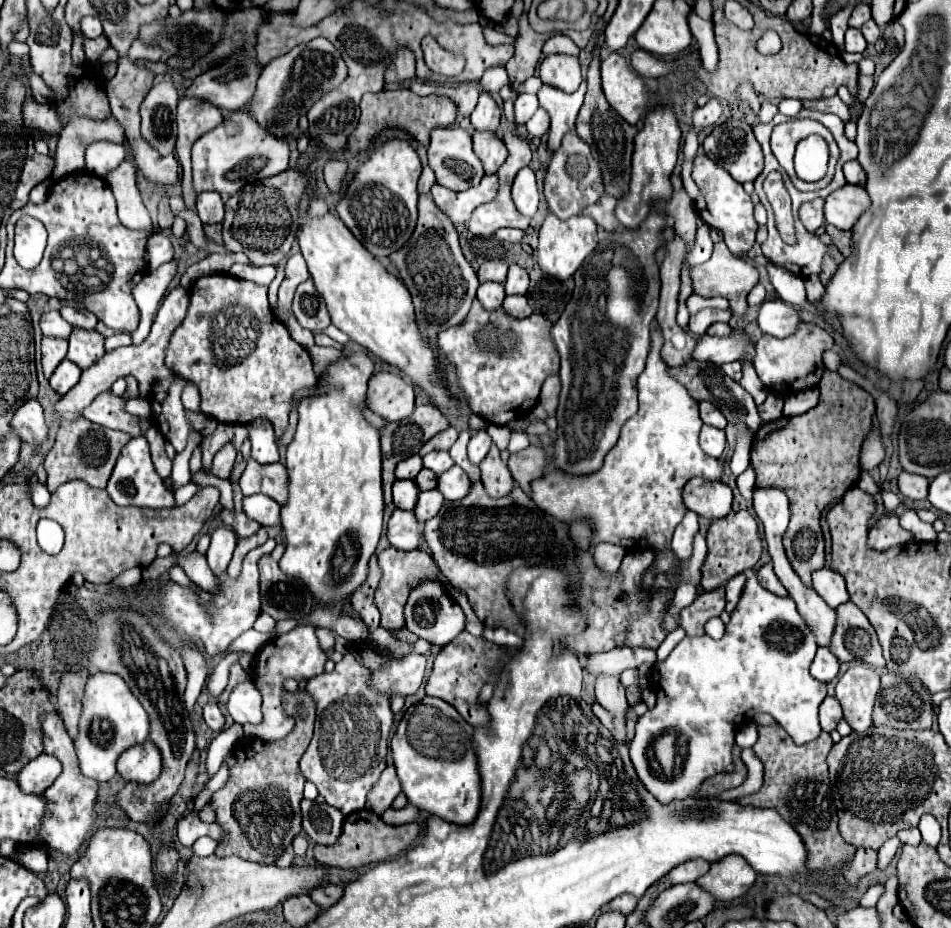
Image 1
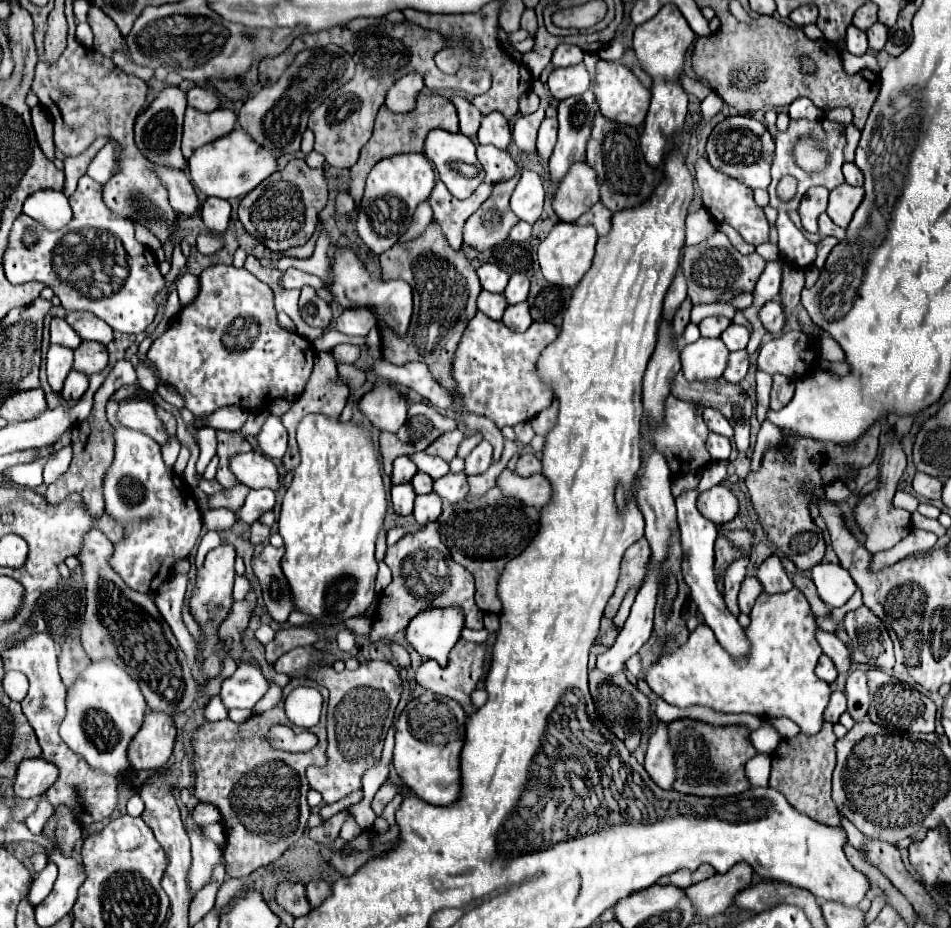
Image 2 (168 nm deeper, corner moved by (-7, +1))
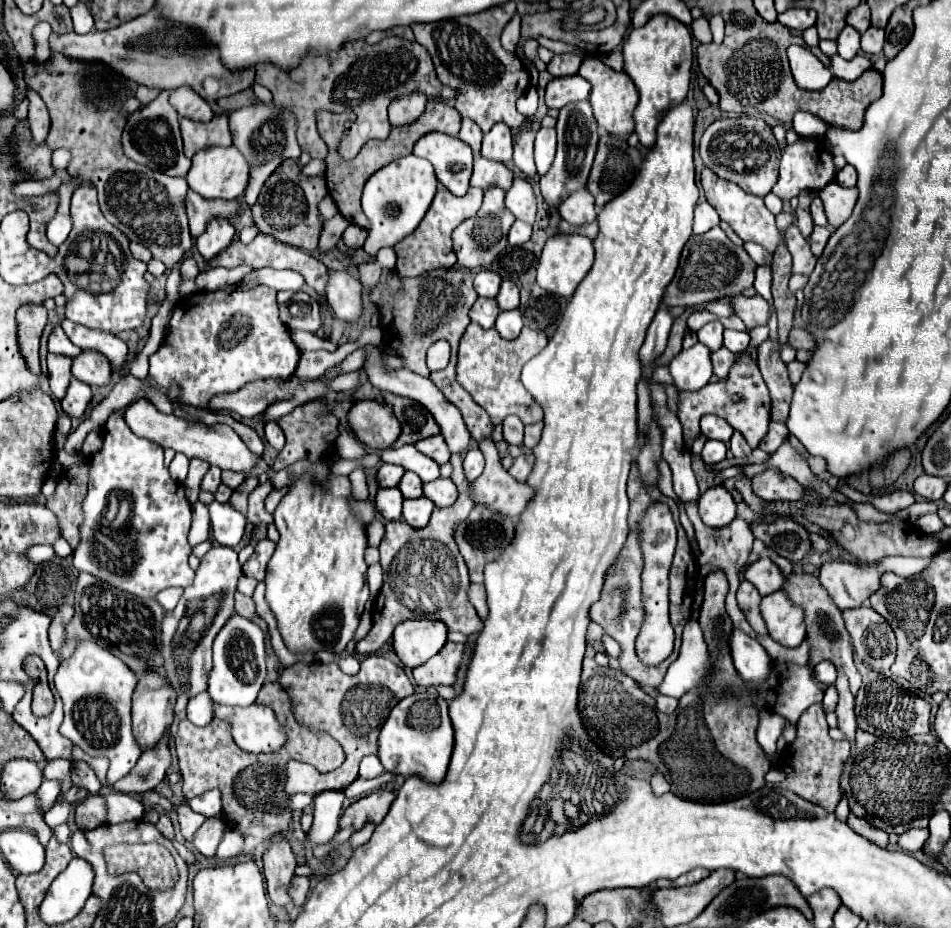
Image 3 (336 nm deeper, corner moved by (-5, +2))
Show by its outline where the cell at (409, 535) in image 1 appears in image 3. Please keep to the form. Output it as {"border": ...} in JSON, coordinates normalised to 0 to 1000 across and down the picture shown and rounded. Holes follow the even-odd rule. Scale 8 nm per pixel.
{"border":[[[394,558],[392,563],[384,565],[384,569],[386,569],[386,586],[388,588],[396,588],[399,582],[403,580],[403,569],[405,569],[403,563],[399,558]]]}

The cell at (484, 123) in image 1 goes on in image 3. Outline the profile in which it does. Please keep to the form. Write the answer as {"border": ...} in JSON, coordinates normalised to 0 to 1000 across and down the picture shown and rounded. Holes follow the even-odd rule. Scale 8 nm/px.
{"border":[[[521,134],[516,138],[516,142],[512,142],[508,147],[508,159],[506,166],[512,172],[521,172],[521,175],[535,175],[539,168],[539,149],[537,149],[537,140],[531,134]]]}

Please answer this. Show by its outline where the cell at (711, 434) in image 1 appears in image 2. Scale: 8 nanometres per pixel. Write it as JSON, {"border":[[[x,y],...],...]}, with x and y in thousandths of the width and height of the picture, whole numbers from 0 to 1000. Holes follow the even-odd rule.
{"border":[[[746,467],[743,471],[743,486],[748,488],[750,497],[758,497],[758,495],[767,495],[769,488],[769,475],[760,469],[754,467]]]}

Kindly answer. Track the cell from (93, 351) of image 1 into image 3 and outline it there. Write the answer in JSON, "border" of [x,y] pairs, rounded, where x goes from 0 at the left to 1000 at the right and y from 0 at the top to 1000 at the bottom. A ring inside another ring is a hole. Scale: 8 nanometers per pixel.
{"border":[[[85,379],[77,388],[77,405],[94,416],[115,416],[117,394],[110,384],[104,384],[104,379]]]}

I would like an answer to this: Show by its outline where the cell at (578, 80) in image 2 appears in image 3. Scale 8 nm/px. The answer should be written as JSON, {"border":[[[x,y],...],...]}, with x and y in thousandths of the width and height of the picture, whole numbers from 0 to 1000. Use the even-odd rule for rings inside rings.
{"border":[[[607,80],[588,84],[588,86],[581,84],[573,95],[573,112],[575,112],[575,116],[590,119],[596,112],[615,108],[619,103],[619,97],[621,97],[621,91],[613,84],[609,84]]]}

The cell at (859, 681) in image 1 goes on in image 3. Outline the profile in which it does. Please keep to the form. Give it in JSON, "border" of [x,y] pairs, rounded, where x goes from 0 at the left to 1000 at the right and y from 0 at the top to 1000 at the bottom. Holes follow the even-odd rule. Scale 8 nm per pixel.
{"border":[[[842,614],[832,616],[832,619],[825,623],[823,636],[828,638],[830,647],[832,647],[836,653],[842,653],[844,659],[846,659],[849,690],[853,692],[851,716],[857,718],[857,716],[861,716],[863,711],[874,711],[874,713],[893,731],[895,746],[901,748],[901,744],[903,744],[903,739],[905,739],[905,726],[903,726],[903,722],[901,722],[899,716],[897,716],[897,694],[895,694],[895,685],[893,685],[893,681],[891,681],[889,672],[886,672],[884,657],[876,651],[876,647],[872,644],[870,636],[861,629],[859,621],[846,619],[846,616],[842,616]]]}

